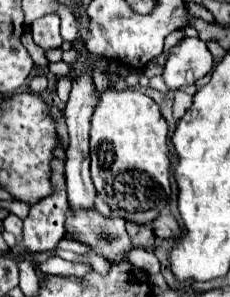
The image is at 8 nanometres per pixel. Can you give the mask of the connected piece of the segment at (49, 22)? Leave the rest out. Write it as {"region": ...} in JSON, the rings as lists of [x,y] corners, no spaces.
{"region":[[[43,16],[37,18],[31,24],[31,34],[37,46],[41,46],[43,50],[51,50],[51,48],[61,48],[63,38],[59,34],[59,18],[57,16]]]}

